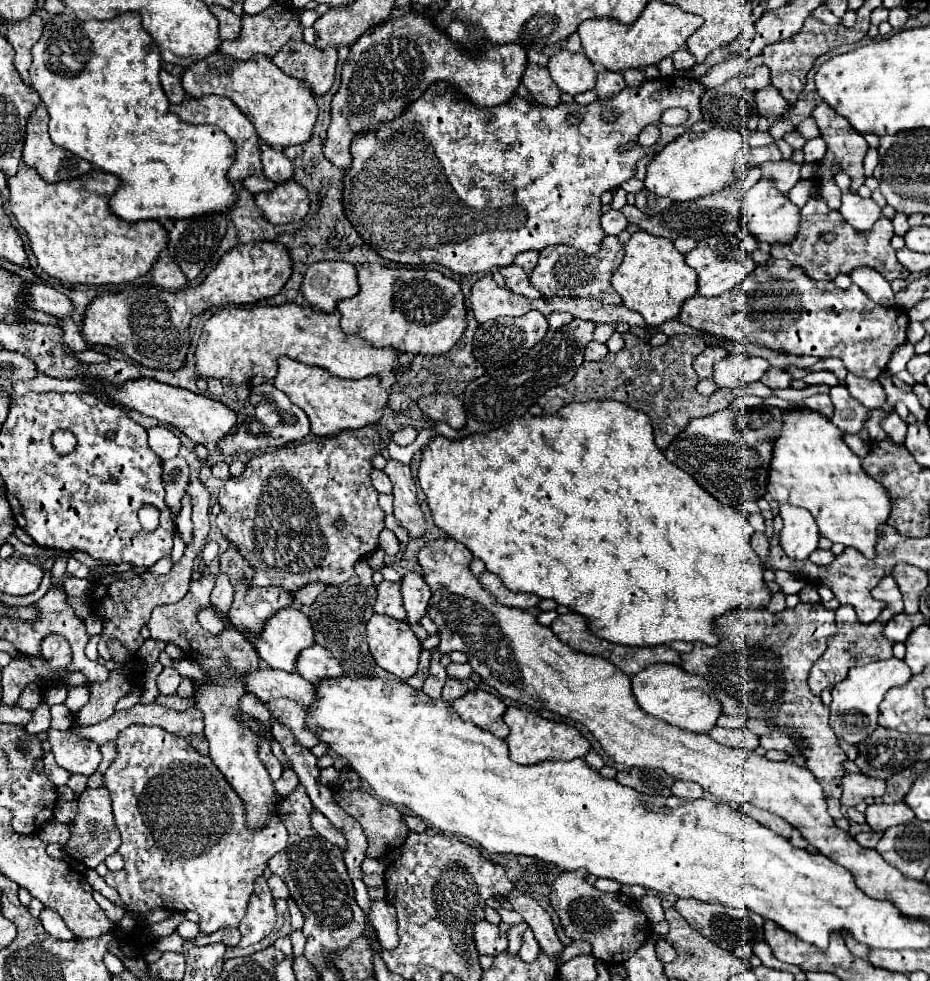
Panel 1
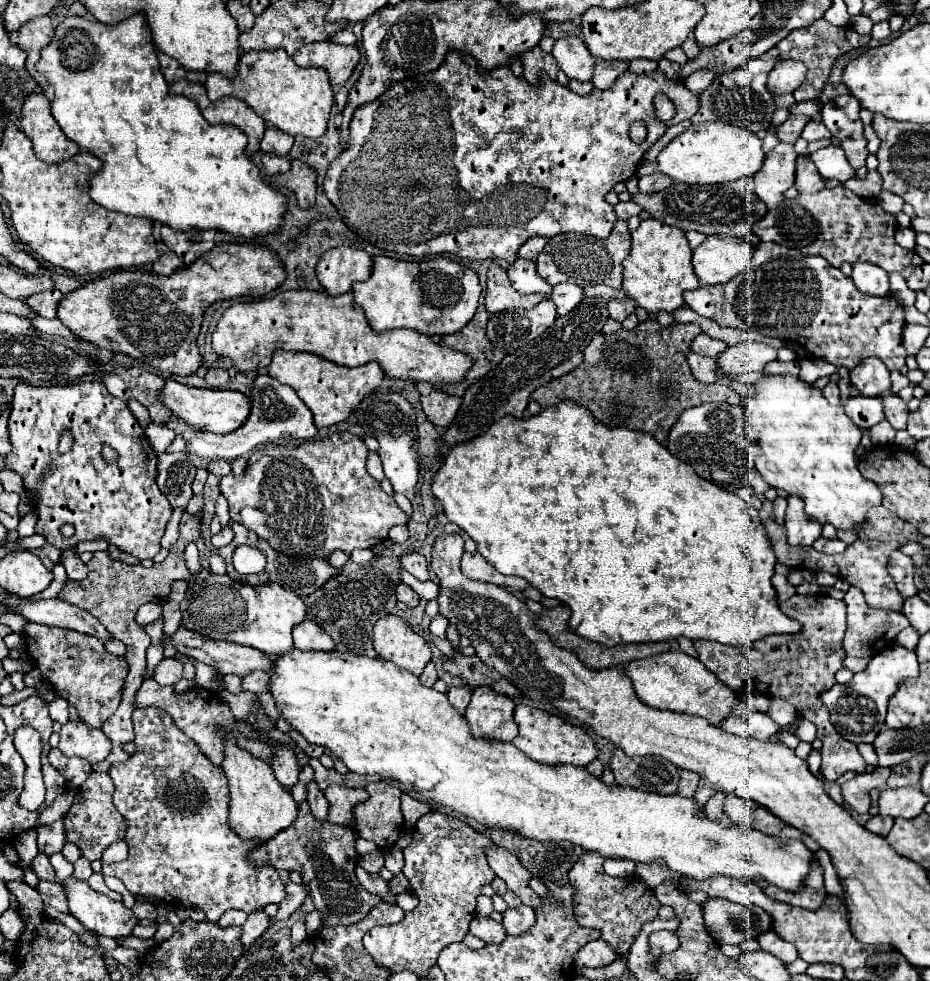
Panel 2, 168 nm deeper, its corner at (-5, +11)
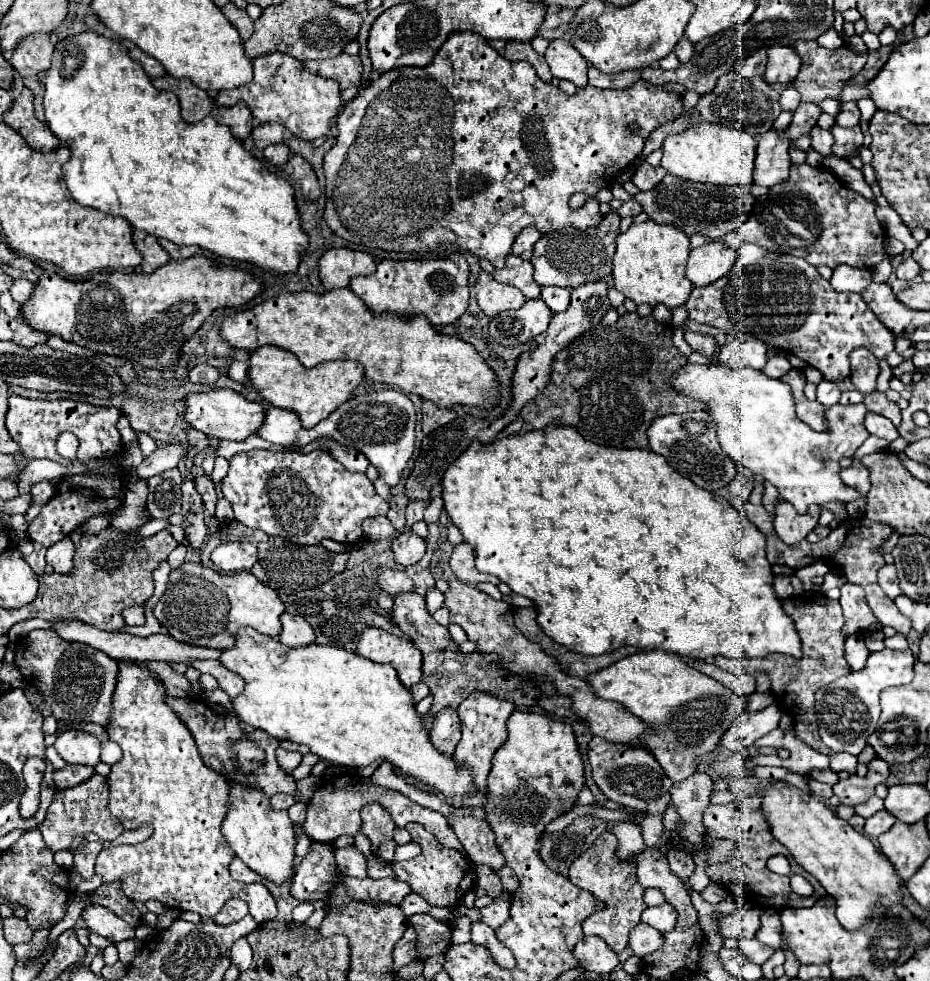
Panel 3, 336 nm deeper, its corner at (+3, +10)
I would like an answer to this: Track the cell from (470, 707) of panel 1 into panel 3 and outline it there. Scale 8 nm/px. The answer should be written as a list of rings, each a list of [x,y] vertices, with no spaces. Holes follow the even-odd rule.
[[[475,691],[473,695],[469,695],[457,709],[459,721],[461,721],[461,731],[463,737],[455,749],[453,759],[471,771],[473,775],[473,783],[477,787],[477,793],[487,793],[487,775],[491,771],[491,759],[495,755],[495,751],[505,743],[507,739],[507,719],[511,717],[511,713],[515,711],[515,705],[511,701],[503,701],[497,699],[489,693],[483,691]]]

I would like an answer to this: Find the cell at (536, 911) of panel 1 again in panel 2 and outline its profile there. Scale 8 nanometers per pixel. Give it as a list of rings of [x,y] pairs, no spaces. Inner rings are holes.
[[[497,846],[487,848],[485,854],[487,854],[489,866],[493,866],[493,872],[501,880],[505,880],[509,890],[513,890],[523,900],[523,904],[527,904],[527,906],[531,906],[535,910],[541,908],[541,898],[529,888],[531,874],[521,866],[517,856],[513,856],[505,848],[497,848]]]

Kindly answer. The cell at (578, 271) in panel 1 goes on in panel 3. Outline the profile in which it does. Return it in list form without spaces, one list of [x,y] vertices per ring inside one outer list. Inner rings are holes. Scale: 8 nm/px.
[[[615,211],[607,213],[597,227],[579,231],[579,229],[561,229],[543,235],[535,247],[531,263],[535,267],[535,281],[539,285],[557,285],[557,287],[579,287],[581,283],[607,279],[611,275],[611,261],[615,255],[615,239],[619,235],[619,215]]]

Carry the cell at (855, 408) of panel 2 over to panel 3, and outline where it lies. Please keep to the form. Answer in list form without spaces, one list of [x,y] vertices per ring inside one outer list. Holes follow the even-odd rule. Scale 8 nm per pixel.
[[[867,413],[867,417],[865,417],[865,427],[867,427],[867,431],[869,431],[871,435],[877,435],[877,437],[885,439],[887,443],[891,443],[891,441],[895,441],[895,439],[899,437],[895,425],[893,425],[889,419],[877,417],[877,415],[873,415],[873,413]]]

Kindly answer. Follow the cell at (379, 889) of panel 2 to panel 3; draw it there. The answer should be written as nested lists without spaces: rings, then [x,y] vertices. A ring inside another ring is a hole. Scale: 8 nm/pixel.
[[[349,845],[345,849],[335,849],[335,859],[337,859],[337,867],[343,875],[359,877],[359,879],[367,877],[365,855],[355,845]]]

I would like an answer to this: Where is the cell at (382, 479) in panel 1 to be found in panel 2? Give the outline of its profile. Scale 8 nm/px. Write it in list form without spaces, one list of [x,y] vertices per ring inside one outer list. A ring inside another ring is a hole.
[[[369,452],[369,458],[367,458],[367,470],[369,470],[369,474],[371,474],[375,480],[379,480],[379,482],[385,478],[381,460],[379,460],[379,456],[373,454],[373,452]]]

